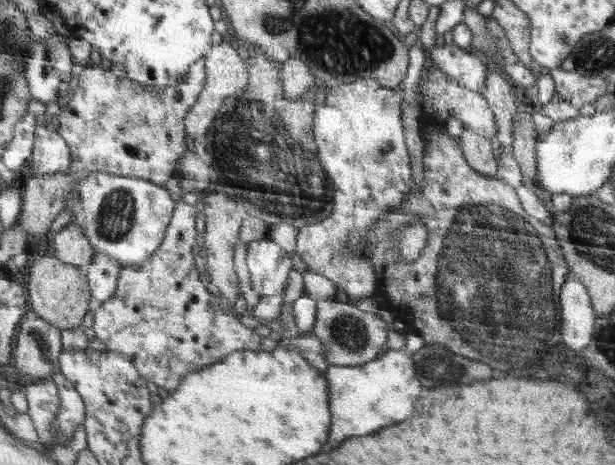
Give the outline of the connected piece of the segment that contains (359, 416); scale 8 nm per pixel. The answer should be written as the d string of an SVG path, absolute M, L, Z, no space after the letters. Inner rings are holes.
M389 349L383 356L361 366L329 366L326 373L331 410L330 430L335 428L335 436L331 436L331 444L327 444L327 448L335 448L349 436L371 434L379 428L409 418L413 402L421 394L415 360L411 353L401 349Z

